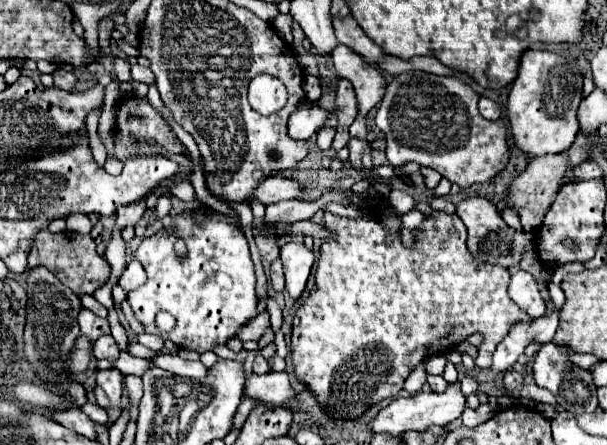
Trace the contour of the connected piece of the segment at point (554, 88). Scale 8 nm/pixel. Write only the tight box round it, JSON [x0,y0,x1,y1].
[507,49,583,157]

